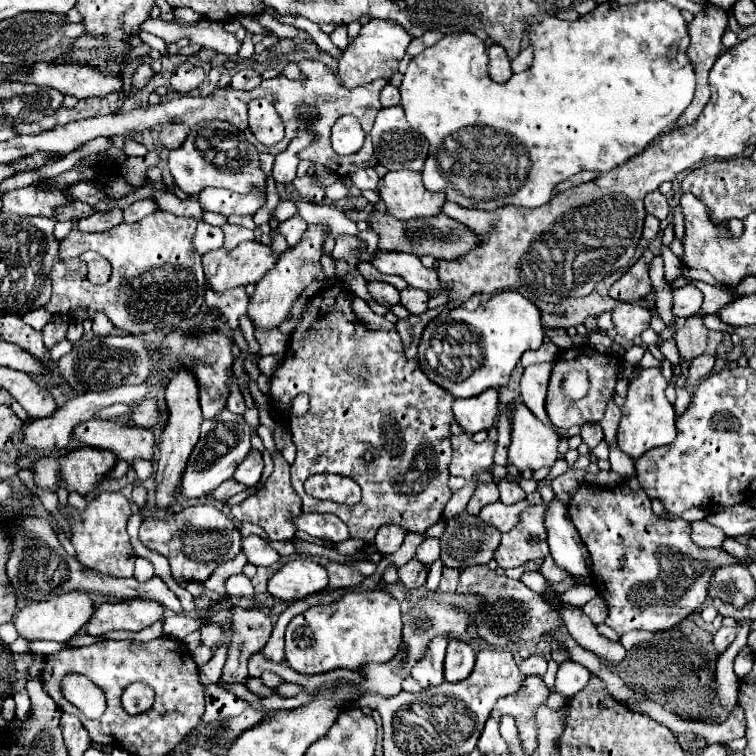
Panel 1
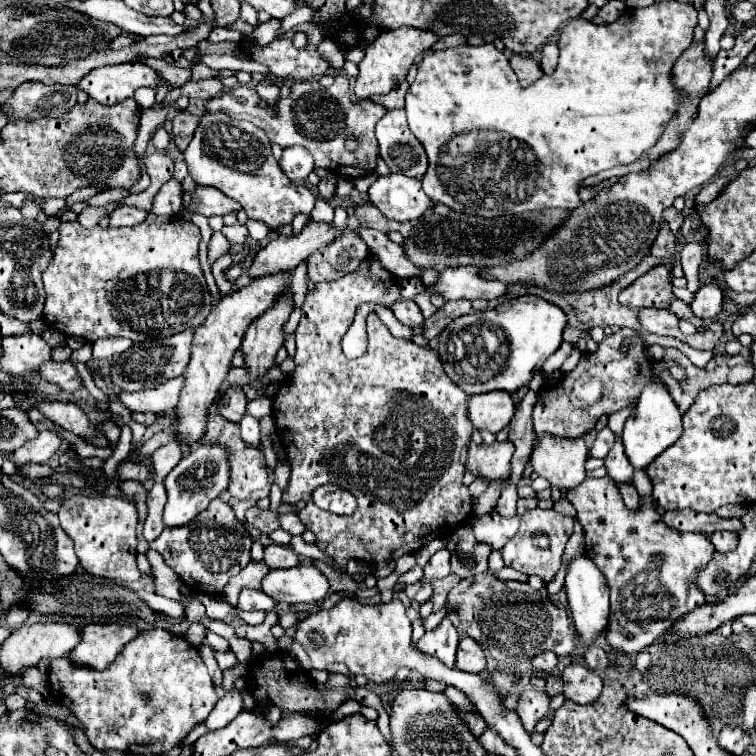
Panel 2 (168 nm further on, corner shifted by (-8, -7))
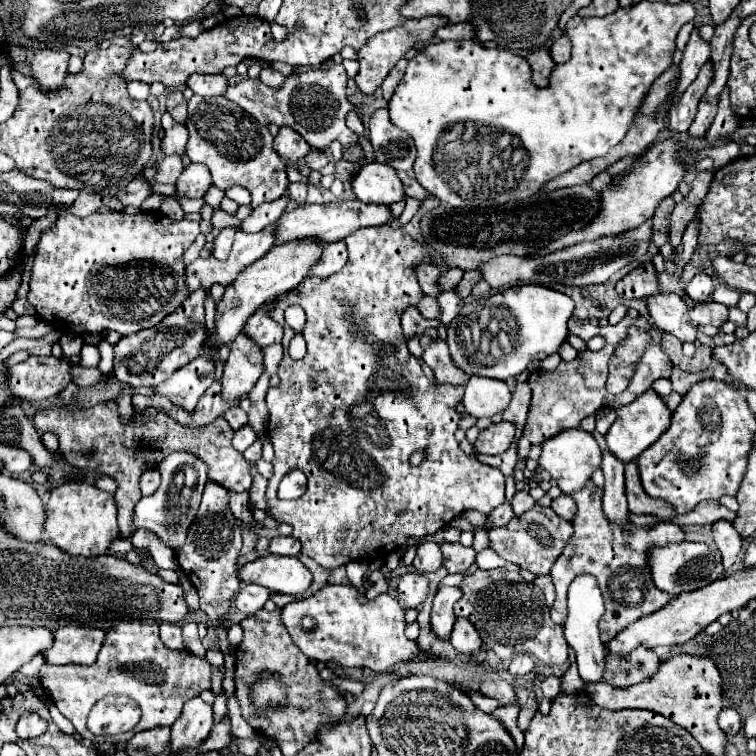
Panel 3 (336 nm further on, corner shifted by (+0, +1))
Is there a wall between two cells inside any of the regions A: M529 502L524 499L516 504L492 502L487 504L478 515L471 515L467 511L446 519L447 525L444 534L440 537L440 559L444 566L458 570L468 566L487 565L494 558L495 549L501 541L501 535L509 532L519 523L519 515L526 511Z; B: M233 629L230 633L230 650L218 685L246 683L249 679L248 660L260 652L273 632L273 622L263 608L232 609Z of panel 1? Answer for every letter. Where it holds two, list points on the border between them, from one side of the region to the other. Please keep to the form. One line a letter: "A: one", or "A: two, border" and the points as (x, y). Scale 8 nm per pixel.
A: two, border (477, 516), (494, 526), (502, 534)
B: one

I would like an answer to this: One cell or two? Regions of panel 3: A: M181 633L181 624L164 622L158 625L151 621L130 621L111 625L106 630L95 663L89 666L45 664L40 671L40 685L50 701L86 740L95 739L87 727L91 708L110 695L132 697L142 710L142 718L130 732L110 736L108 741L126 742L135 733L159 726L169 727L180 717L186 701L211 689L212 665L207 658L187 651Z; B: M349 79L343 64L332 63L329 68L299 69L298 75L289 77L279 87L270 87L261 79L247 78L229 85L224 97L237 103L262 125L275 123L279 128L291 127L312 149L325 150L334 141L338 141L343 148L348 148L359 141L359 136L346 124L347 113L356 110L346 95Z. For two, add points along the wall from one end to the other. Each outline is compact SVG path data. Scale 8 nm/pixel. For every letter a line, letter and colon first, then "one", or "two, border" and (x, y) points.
A: two, border (160, 625), (158, 631), (160, 640), (169, 648), (187, 652)
B: one

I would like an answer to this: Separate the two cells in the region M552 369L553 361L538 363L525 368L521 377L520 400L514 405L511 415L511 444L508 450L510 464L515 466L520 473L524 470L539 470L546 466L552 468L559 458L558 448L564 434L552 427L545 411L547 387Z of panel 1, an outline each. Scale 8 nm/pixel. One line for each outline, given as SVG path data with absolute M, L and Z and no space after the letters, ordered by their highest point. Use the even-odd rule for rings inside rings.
M553 361L525 368L520 381L520 400L543 424L552 426L545 411L547 387L551 379Z
M519 400L511 415L512 432L508 455L510 464L517 470L552 468L559 458L559 444L563 432L536 419L525 404Z

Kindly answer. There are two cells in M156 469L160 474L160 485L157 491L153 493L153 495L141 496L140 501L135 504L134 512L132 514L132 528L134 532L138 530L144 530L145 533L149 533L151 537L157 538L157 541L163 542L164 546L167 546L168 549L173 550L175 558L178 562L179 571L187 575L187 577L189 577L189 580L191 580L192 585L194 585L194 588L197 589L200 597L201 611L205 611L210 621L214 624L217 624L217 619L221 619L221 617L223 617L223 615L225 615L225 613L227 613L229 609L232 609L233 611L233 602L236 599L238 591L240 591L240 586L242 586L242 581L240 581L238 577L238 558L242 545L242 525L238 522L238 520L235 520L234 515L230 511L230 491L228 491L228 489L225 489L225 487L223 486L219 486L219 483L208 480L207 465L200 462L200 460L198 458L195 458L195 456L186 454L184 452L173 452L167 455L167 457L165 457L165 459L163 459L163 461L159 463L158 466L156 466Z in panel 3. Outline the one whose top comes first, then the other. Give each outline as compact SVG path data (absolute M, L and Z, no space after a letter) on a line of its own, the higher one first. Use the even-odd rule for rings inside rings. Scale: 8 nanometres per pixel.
M173 452L156 469L160 474L160 485L153 495L141 496L135 504L132 528L134 532L144 530L175 552L186 543L187 533L198 515L202 493L208 483L208 468L193 455Z
M208 480L202 493L198 515L187 533L186 543L174 552L179 571L187 575L194 588L197 589L201 611L205 611L207 617L214 624L217 624L217 619L221 619L229 609L233 611L233 602L238 591L240 591L240 586L242 586L242 581L238 577L238 558L242 545L242 525L238 520L235 520L234 515L230 511L229 503L230 491L223 486L219 486L219 483Z

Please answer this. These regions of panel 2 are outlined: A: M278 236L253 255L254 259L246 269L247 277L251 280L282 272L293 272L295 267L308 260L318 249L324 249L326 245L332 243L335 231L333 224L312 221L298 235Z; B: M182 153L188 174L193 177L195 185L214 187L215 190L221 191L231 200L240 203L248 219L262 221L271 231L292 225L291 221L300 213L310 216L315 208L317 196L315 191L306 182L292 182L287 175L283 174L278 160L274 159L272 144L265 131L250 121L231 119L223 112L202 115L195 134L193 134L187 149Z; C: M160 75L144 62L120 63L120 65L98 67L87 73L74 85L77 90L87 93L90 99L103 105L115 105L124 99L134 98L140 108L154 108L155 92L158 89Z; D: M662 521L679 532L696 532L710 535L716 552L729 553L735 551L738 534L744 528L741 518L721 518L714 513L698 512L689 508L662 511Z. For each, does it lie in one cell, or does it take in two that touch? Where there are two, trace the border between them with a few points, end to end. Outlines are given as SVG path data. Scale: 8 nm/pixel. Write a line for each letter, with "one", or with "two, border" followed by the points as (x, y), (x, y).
A: one
B: one
C: two, border (155, 90), (151, 86), (141, 86), (135, 92), (134, 97)
D: two, border (738, 533), (730, 530), (715, 530), (711, 535)

